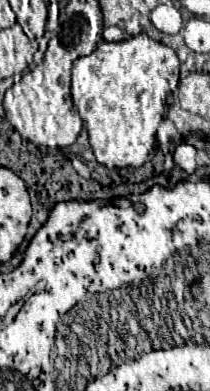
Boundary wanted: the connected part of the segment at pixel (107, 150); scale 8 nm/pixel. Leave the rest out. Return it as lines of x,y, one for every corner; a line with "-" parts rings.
145,32
119,42
101,40
93,54
77,58
73,62
71,75
72,101
89,132
89,144
95,160
107,168
139,168
151,160
155,154
155,134
159,122
165,118
165,100
178,87
179,80
180,61
177,54
169,46
151,40

